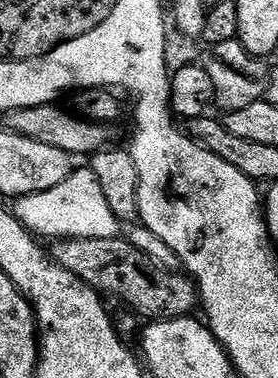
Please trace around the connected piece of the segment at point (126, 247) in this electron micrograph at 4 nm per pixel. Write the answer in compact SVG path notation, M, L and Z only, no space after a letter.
M128 238L63 239L52 244L51 254L67 273L75 273L75 277L94 287L102 296L126 303L130 307L126 308L142 320L184 319L196 312L193 310L198 310L197 284L188 274L159 266Z

